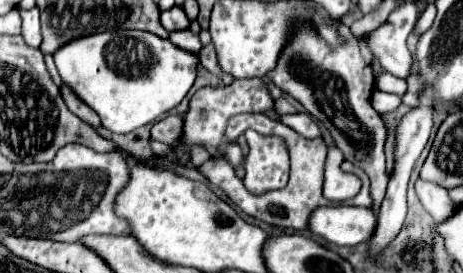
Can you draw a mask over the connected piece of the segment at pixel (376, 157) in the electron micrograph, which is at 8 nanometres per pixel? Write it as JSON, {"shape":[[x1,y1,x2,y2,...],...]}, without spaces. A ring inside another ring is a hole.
{"shape":[[311,17,297,19,289,35,289,43,279,55,275,69,267,77,285,93,295,97,309,115,317,117,323,127,331,133,335,147,341,149,343,159,361,167,371,181,371,209,379,213,385,189,387,189,387,171,385,171,385,127,381,115,371,107,371,89,373,89,373,71,371,65,361,57,359,41,351,35,349,27,343,23,337,25,339,45,329,47,327,41,319,35]]}

